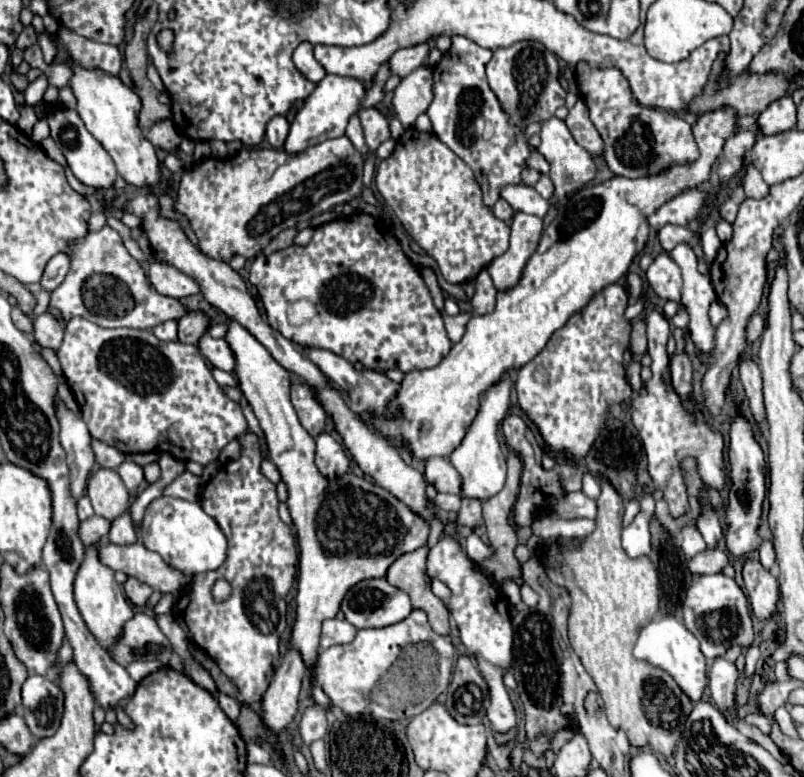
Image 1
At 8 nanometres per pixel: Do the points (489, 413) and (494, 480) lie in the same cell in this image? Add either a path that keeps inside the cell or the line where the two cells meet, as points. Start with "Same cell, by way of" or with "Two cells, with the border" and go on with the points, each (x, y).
Same cell, by way of (492, 447)

